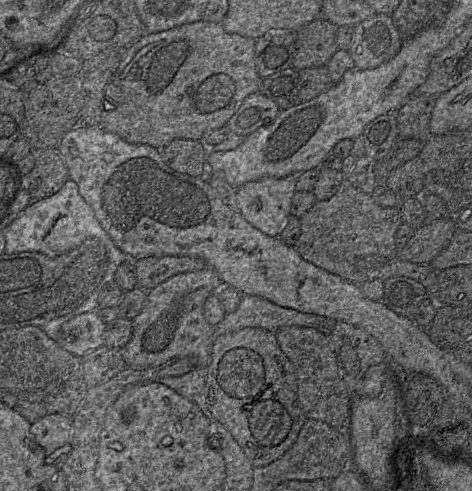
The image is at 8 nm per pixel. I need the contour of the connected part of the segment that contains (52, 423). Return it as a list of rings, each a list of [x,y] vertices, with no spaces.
[[[47,415],[31,425],[30,433],[44,449],[45,462],[60,468],[72,449],[72,417]]]

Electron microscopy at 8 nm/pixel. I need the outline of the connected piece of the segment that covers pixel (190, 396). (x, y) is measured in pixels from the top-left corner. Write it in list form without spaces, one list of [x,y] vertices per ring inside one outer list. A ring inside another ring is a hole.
[[[195,367],[193,370],[191,370],[185,375],[165,377],[159,379],[157,382],[169,387],[182,397],[188,399],[189,401],[197,405],[197,407],[203,412],[203,414],[210,419],[211,428],[212,428],[212,422],[214,423],[218,422],[213,418],[209,410],[209,405],[207,403],[207,398],[206,398],[207,368]]]

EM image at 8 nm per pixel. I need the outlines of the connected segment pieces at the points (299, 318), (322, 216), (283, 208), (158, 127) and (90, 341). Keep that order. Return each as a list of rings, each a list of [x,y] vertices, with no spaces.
[[[242,295],[238,308],[226,314],[224,319],[215,326],[215,335],[217,338],[250,327],[276,332],[281,327],[298,326],[316,329],[329,336],[336,322],[325,316],[302,313],[279,306],[260,296]]]
[[[345,177],[330,199],[316,201],[300,221],[301,235],[293,247],[301,257],[355,284],[374,279],[384,281],[396,276],[424,284],[431,270],[429,265],[415,264],[397,257],[395,233],[402,223],[398,208],[380,206],[371,194],[362,192]]]
[[[299,174],[283,178],[265,177],[243,184],[236,189],[238,211],[254,228],[270,237],[279,237],[290,215],[292,198]]]
[[[199,20],[185,24],[167,31],[145,34],[140,40],[126,48],[125,55],[112,76],[114,83],[121,92],[121,103],[111,111],[102,112],[100,127],[105,131],[119,135],[130,144],[149,145],[157,149],[163,149],[175,139],[202,141],[211,131],[227,125],[244,99],[261,90],[262,79],[257,73],[255,66],[255,41],[256,39],[243,37],[238,34],[227,33],[222,23],[206,22]]]
[[[97,311],[86,312],[65,322],[56,342],[64,350],[82,358],[105,345],[105,329],[106,324],[100,319]]]

